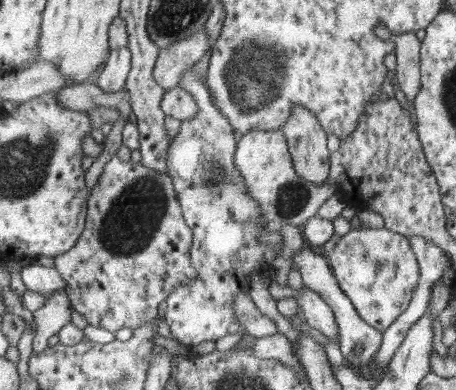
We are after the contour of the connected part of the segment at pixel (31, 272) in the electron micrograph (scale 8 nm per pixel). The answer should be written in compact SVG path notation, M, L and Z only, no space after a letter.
M34 261L21 268L18 273L25 289L49 297L56 292L66 291L67 279L55 267L38 266Z

